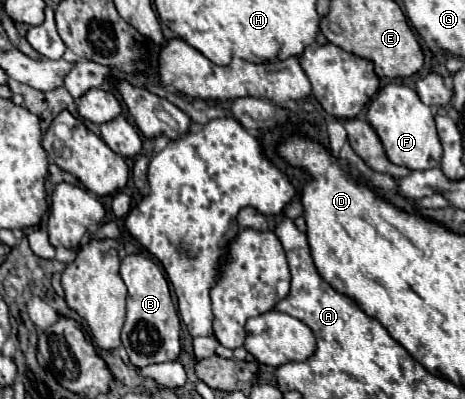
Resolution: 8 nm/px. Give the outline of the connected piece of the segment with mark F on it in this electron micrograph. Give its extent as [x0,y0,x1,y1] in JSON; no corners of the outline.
[367,83,441,171]

